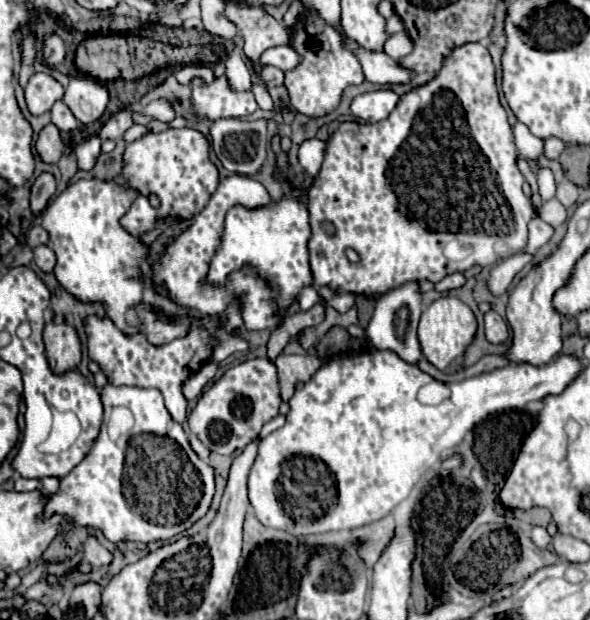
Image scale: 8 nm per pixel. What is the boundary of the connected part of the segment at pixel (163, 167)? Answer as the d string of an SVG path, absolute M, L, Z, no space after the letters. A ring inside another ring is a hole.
M182 127L166 129L164 133L146 133L130 143L124 151L124 177L130 187L140 191L140 197L132 203L130 211L122 217L122 225L132 235L142 235L154 227L154 221L166 215L190 219L204 209L210 195L218 187L218 169L208 157L208 141L202 133ZM154 193L160 199L160 207L150 207L146 195Z

